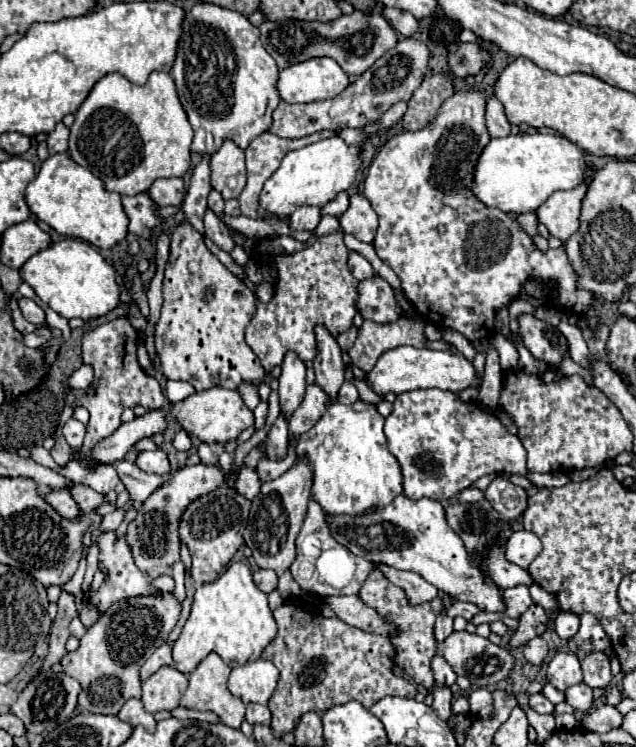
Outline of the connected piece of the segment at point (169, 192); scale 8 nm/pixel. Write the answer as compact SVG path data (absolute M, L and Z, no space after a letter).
M178 177L158 179L148 189L148 195L156 205L182 205L182 201L184 201L182 189L184 189L184 183Z

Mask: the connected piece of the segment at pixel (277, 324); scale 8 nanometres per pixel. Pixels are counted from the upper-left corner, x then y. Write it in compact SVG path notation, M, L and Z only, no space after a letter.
M330 233L320 237L308 249L294 255L260 255L254 253L258 263L268 263L276 269L278 277L274 281L274 297L268 303L258 303L250 325L246 327L246 343L258 355L266 373L276 365L282 365L286 353L294 349L302 361L312 361L318 349L314 329L318 325L330 329L332 337L348 331L352 319L358 313L358 279L348 267L350 251L344 245L344 233Z

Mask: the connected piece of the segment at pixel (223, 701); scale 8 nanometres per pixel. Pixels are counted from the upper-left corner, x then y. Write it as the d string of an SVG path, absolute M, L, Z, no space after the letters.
M210 653L190 675L188 675L188 689L182 695L180 705L188 709L198 709L198 711L212 711L220 717L220 721L232 729L240 729L240 723L244 721L244 703L236 699L228 689L226 681L230 675L230 667L220 659L220 655Z

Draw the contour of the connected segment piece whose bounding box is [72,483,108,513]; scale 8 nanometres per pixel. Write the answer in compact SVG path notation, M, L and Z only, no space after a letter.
M74 483L74 487L72 487L72 497L74 497L76 503L80 505L80 513L88 513L90 509L94 509L94 507L98 507L98 505L106 505L106 503L108 503L104 495L88 489L88 487L82 485L82 483Z

